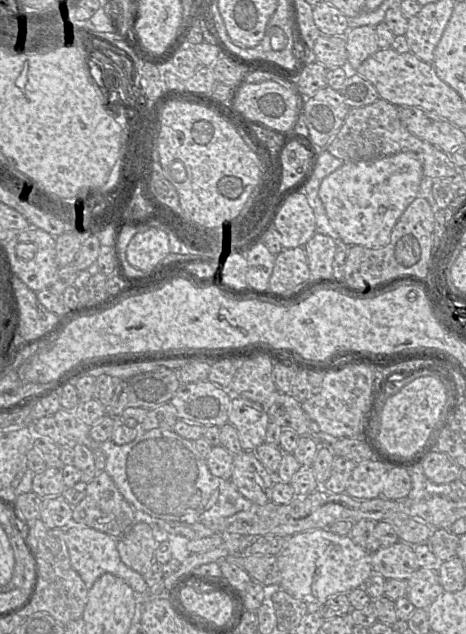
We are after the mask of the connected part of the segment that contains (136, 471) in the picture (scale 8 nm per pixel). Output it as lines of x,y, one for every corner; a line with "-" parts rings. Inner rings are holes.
61,408
53,416
68,442
104,452
104,471
135,510
165,521
195,524
215,522
254,505
230,480
212,475
206,459
198,453
193,441
182,438
172,428
138,430
138,435
131,442
117,445
112,440
93,440
91,426
78,418
75,410

